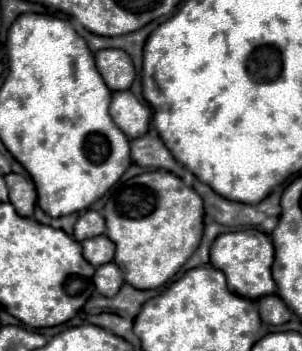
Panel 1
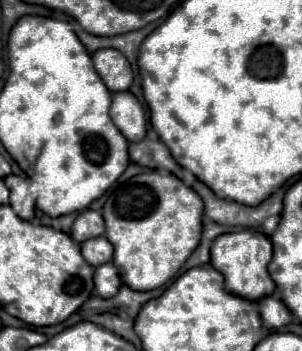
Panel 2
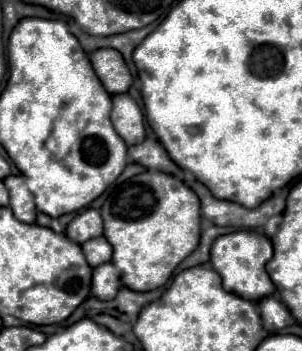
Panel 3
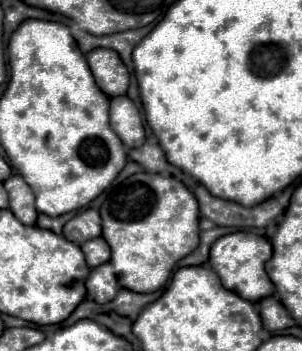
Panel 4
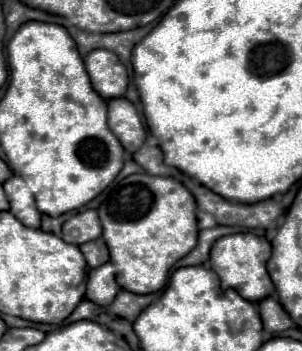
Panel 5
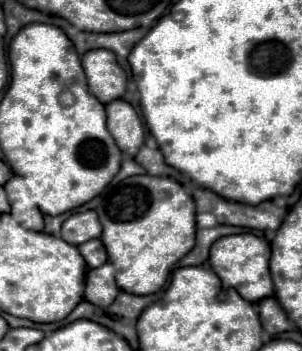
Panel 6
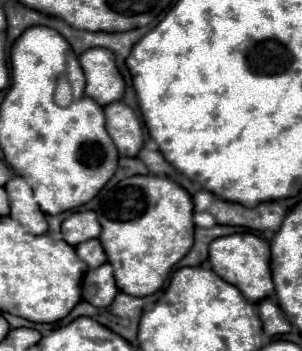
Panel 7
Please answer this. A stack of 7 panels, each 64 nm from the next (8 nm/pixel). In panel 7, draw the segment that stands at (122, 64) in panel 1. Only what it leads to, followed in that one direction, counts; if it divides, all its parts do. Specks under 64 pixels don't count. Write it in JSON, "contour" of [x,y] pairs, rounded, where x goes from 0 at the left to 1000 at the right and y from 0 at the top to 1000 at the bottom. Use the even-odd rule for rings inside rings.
{"contour":[[[298,137],[265,160],[265,188],[285,217],[278,268],[331,302],[404,285],[411,228],[384,194],[377,154],[351,137]]]}

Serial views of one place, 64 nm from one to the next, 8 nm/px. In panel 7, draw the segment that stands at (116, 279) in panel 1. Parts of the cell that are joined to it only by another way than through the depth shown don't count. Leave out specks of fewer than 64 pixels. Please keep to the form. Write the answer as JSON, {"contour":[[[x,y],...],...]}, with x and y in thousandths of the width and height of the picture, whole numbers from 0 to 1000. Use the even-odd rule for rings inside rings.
{"contour":[[[358,746],[338,752],[331,764],[285,775],[272,803],[272,849],[285,860],[325,877],[351,877],[371,866],[384,838],[391,838],[391,821],[377,809],[377,775]]]}

